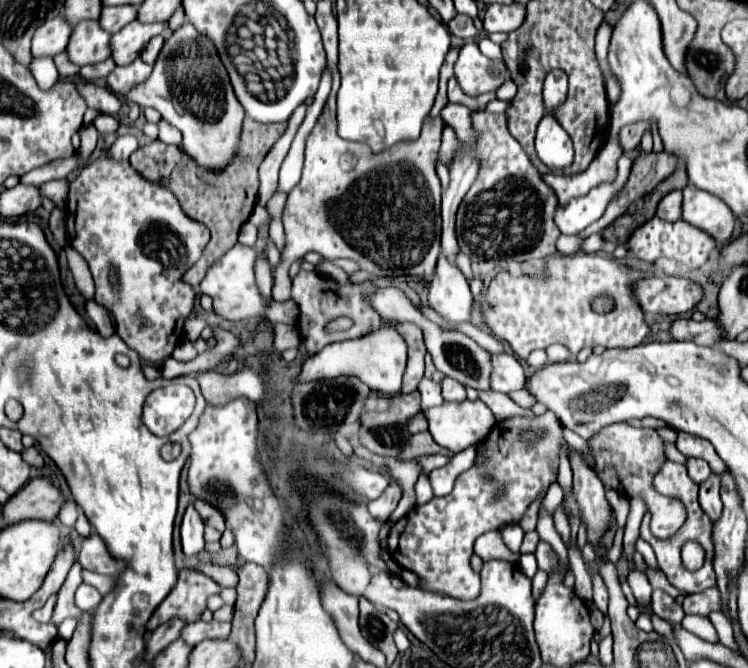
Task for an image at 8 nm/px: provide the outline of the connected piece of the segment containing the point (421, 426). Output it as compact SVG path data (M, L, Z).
M421 411L415 415L415 417L411 418L408 422L407 428L410 434L428 430L428 422L424 413Z

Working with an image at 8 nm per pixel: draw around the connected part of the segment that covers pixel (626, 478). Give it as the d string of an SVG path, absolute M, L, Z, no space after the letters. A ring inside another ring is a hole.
M619 422L603 428L593 438L589 438L589 456L593 464L587 464L603 482L607 490L617 490L629 500L639 496L645 502L657 500L657 490L653 488L653 478L667 462L663 452L663 440L653 428L635 428L631 424Z

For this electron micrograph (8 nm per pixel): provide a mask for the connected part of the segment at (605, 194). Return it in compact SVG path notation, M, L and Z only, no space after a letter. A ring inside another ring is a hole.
M621 156L619 160L619 174L613 184L601 184L593 190L589 190L581 198L571 198L565 206L557 204L555 208L555 224L563 234L579 234L583 228L587 228L591 222L599 220L609 200L621 190L621 186L627 182L632 168L632 160L627 156Z

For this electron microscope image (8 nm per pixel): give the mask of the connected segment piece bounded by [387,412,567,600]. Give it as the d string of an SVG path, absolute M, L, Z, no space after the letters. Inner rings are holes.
M545 412L543 416L515 416L497 422L489 436L475 446L477 452L483 454L483 462L473 464L459 474L451 494L415 506L403 520L393 524L387 538L391 558L417 574L423 590L441 592L461 600L475 598L479 594L479 576L469 564L475 538L487 530L517 524L523 518L529 504L535 502L539 494L545 494L557 480L563 444L567 444L563 426L553 412ZM525 428L545 428L547 434L537 446L527 448L519 440L519 432Z

